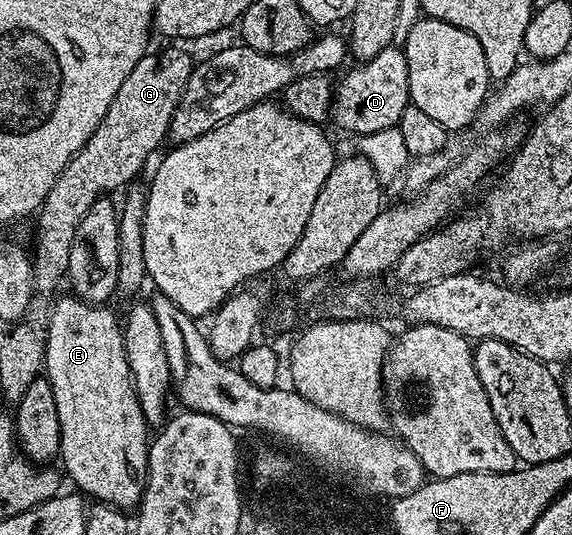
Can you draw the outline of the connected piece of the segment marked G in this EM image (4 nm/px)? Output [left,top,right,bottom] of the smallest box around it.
[31,50,195,303]

